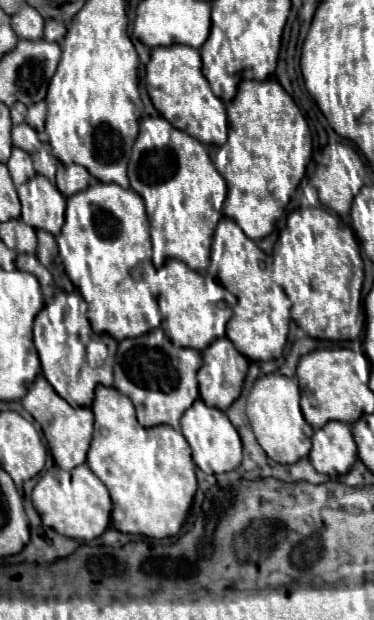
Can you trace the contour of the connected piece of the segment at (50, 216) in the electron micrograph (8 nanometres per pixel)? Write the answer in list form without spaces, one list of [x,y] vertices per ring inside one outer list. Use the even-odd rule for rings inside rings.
[[[36,175],[32,181],[26,183],[26,187],[18,187],[18,195],[22,203],[20,219],[26,225],[32,225],[34,229],[44,229],[52,235],[60,235],[66,199],[54,183],[50,183],[42,175]]]

